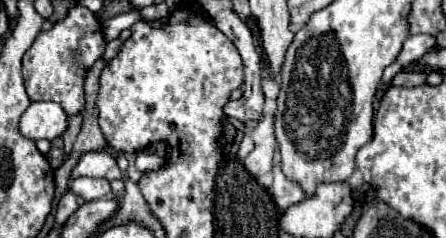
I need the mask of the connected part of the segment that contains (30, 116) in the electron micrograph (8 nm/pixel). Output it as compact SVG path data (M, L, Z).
M34 101L20 119L20 133L34 141L56 139L68 129L68 115L54 101Z

